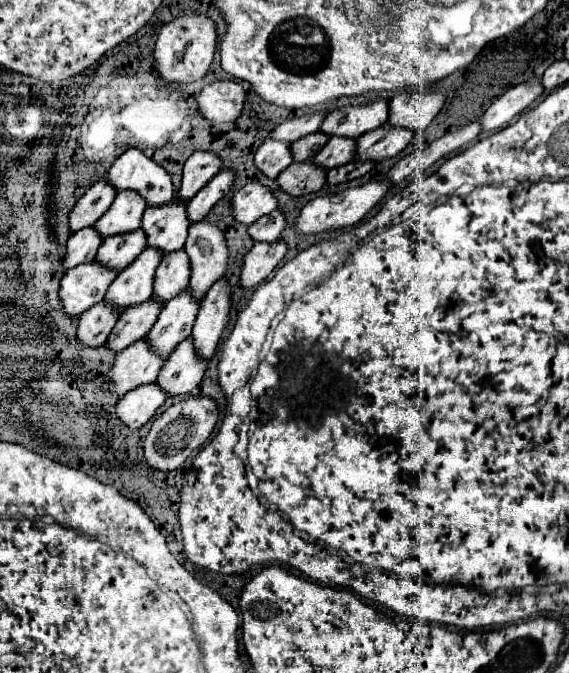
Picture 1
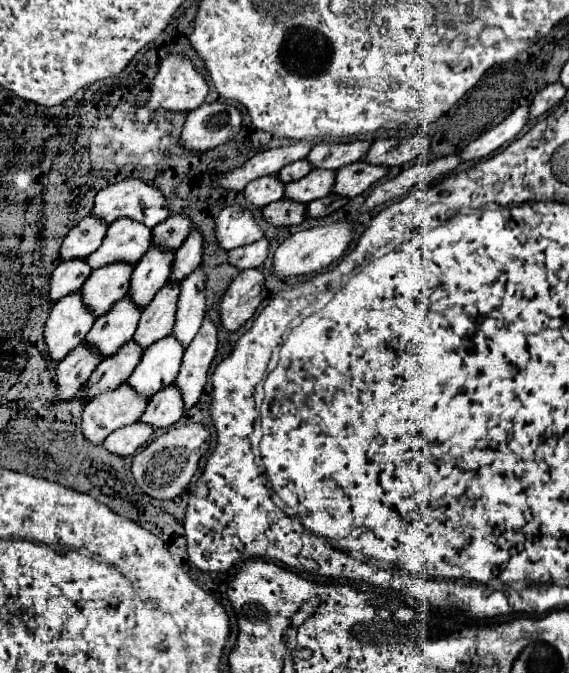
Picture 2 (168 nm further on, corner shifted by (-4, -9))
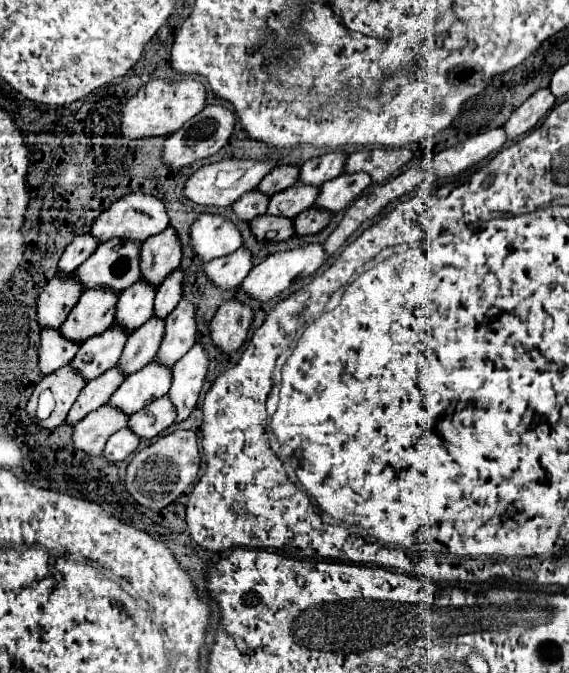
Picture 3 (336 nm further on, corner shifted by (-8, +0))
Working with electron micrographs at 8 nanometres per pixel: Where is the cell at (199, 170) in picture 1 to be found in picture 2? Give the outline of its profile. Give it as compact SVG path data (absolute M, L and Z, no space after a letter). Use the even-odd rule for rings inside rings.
M184 214L170 216L168 220L164 220L164 224L158 224L156 228L152 228L152 244L174 252L188 238L190 230L192 230L190 220Z

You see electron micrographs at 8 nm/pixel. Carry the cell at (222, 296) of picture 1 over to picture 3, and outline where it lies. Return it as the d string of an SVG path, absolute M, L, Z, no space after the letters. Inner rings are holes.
M196 343L172 367L174 379L172 379L172 387L168 391L168 397L176 405L176 411L178 411L176 421L184 421L192 413L192 409L196 407L200 389L206 379L208 365L210 365L210 357L208 357L206 349L200 343Z

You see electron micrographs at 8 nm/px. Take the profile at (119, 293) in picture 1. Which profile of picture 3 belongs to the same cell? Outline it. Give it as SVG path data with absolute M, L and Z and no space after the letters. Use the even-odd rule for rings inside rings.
M110 327L104 335L96 335L96 339L86 339L78 353L72 359L72 367L82 373L86 381L96 379L110 367L114 367L120 359L120 351L124 349L128 335L120 331L120 327Z

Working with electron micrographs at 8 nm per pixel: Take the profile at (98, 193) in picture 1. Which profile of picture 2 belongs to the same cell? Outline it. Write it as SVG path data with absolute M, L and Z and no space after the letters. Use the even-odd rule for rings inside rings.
M86 216L64 238L64 242L60 246L60 260L66 262L66 260L90 256L102 244L104 234L106 234L104 224L96 224L96 220L92 220L92 216Z

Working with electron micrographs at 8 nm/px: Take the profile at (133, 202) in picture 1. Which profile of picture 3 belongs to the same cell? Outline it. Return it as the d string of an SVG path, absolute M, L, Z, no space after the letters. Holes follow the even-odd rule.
M110 239L98 245L78 269L78 279L84 287L110 287L124 291L140 279L140 243L124 243L122 239Z

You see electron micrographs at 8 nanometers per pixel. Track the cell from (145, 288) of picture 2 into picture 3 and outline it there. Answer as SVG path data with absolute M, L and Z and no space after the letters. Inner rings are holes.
M142 279L128 287L128 291L122 291L116 305L116 323L130 333L138 329L152 317L152 295L156 295L156 289Z

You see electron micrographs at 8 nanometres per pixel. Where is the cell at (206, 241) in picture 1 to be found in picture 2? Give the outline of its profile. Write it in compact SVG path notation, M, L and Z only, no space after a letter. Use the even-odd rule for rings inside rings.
M200 268L180 284L178 304L176 304L176 322L172 328L172 336L182 344L182 348L188 348L196 332L200 330L200 324L204 320L206 300L204 300L204 276L200 276Z

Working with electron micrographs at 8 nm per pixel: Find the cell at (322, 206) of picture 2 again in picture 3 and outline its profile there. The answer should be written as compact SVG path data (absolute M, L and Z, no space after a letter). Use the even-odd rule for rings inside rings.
M310 207L308 211L300 213L294 223L296 223L296 235L310 235L310 233L318 233L320 229L324 229L330 221L332 213L318 209L318 207Z

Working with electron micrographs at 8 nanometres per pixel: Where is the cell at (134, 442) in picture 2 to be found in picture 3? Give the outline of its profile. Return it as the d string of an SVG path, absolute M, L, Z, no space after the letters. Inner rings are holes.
M124 427L124 429L116 431L114 435L110 435L110 439L106 443L106 449L104 449L104 455L106 455L108 461L120 463L130 453L134 453L138 445L140 445L140 437L130 427Z

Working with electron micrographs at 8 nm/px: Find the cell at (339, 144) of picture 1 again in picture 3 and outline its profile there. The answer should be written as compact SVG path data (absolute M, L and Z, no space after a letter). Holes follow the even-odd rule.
M296 183L288 191L280 191L280 195L272 195L268 211L270 215L284 215L294 219L298 213L306 211L318 199L318 187L304 187L304 183Z

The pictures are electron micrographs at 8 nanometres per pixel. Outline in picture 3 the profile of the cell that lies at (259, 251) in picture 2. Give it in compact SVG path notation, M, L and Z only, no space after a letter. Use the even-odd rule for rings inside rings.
M240 247L232 255L212 259L204 265L208 279L222 289L236 289L250 269L252 269L252 253L246 247Z

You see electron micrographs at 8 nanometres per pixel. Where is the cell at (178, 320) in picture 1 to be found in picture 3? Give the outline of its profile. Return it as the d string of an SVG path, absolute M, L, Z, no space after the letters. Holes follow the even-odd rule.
M156 359L148 363L148 367L142 367L136 375L128 375L124 383L114 391L110 397L110 403L124 413L132 415L152 403L154 399L168 393L168 387L172 383L172 369L160 367Z

